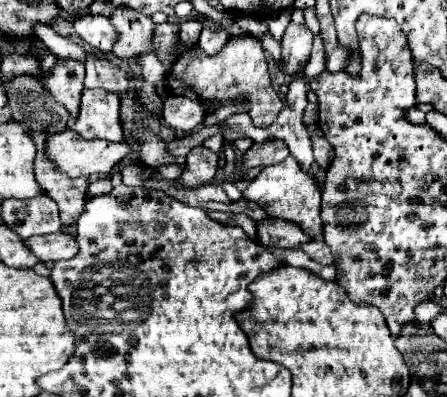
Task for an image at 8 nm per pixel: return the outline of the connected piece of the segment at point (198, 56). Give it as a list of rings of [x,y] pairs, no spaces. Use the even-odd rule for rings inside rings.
[[[236,35],[236,37],[228,39],[228,43],[216,55],[204,55],[204,51],[200,51],[200,47],[196,47],[196,45],[192,49],[180,53],[176,65],[172,67],[172,71],[168,75],[168,87],[170,87],[170,93],[186,95],[196,101],[222,101],[222,99],[232,99],[240,93],[246,93],[246,95],[250,95],[250,101],[254,105],[254,125],[256,127],[268,127],[276,119],[276,115],[282,107],[282,99],[274,91],[272,81],[270,81],[268,59],[266,59],[264,47],[262,47],[260,39],[250,37],[250,35]],[[180,63],[192,63],[192,67],[186,69]]]

